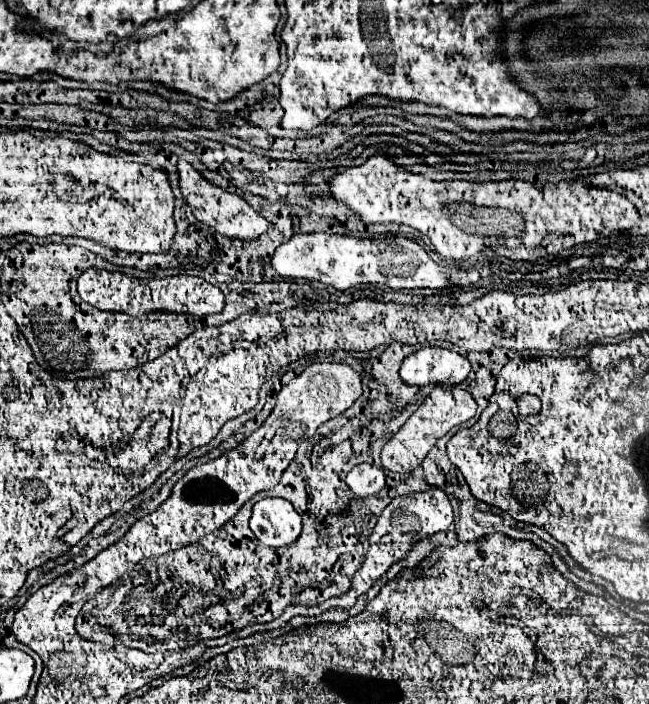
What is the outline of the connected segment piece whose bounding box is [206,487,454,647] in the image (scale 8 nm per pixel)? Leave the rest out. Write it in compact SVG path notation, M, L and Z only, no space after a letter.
M430 487L430 489L426 489L426 491L418 491L418 493L410 493L410 495L402 495L402 497L392 499L392 503L390 503L390 505L382 511L382 515L378 517L378 523L376 523L376 527L374 527L374 531L372 531L372 535L370 535L370 549L368 549L368 553L366 553L366 559L364 559L364 563L360 565L360 569L354 573L354 577L352 577L352 587L350 587L344 595L332 597L316 606L289 605L279 617L268 624L254 624L253 627L247 626L245 629L233 631L225 636L206 640L206 647L219 647L234 640L235 637L238 638L241 636L241 638L245 638L252 633L266 632L283 627L295 616L317 616L333 608L350 609L356 603L356 597L362 595L362 593L366 593L366 591L372 587L372 583L374 583L376 579L380 579L380 577L390 569L392 563L400 561L400 559L406 555L408 547L410 547L414 541L418 541L418 539L422 539L422 537L426 537L426 535L432 535L432 533L436 533L436 531L448 529L448 525L452 523L452 519L454 519L452 505L450 505L450 499L448 499L448 495L444 493L444 489Z

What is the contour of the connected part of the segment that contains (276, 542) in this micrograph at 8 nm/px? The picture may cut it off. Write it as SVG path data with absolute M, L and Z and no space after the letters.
M260 499L252 507L250 529L256 539L270 547L290 545L302 531L300 515L286 499Z

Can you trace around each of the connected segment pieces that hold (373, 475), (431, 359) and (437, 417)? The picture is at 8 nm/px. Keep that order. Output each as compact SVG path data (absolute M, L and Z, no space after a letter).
M360 463L346 475L346 485L356 497L370 497L384 489L386 477L382 469L368 463Z
M424 347L402 361L400 379L406 385L426 387L426 385L458 385L470 373L470 363L466 357L442 349Z
M434 387L426 401L416 409L416 413L402 425L402 429L382 447L382 465L388 471L408 473L418 467L428 451L436 445L440 437L444 437L452 427L472 419L476 415L476 401L474 397L460 387Z

